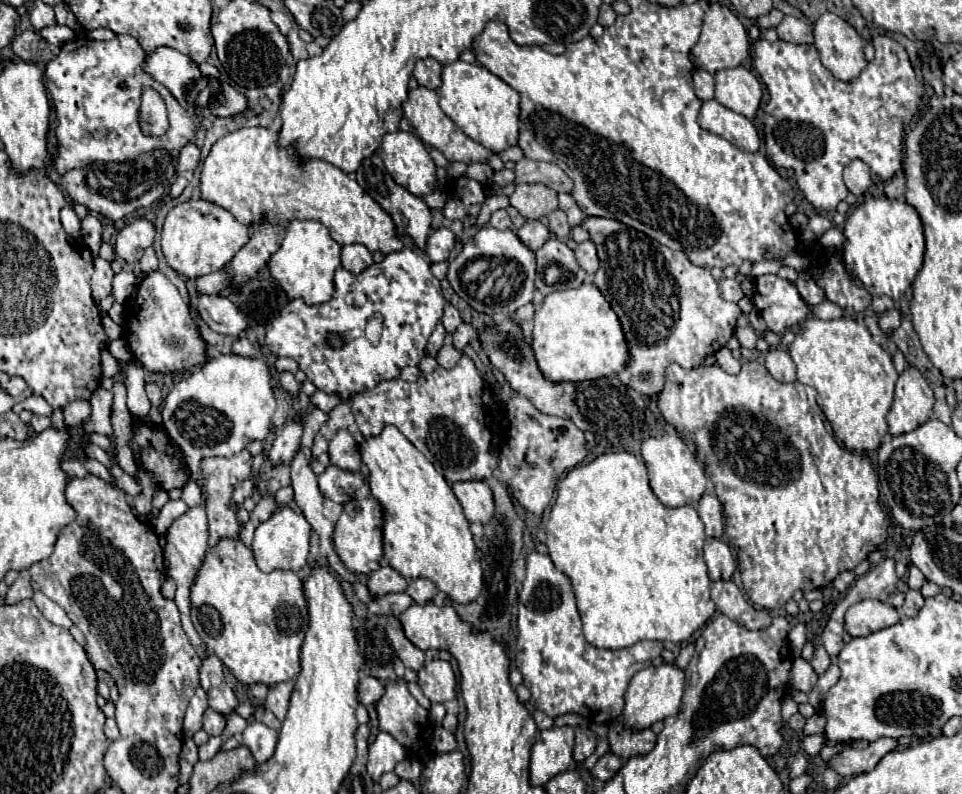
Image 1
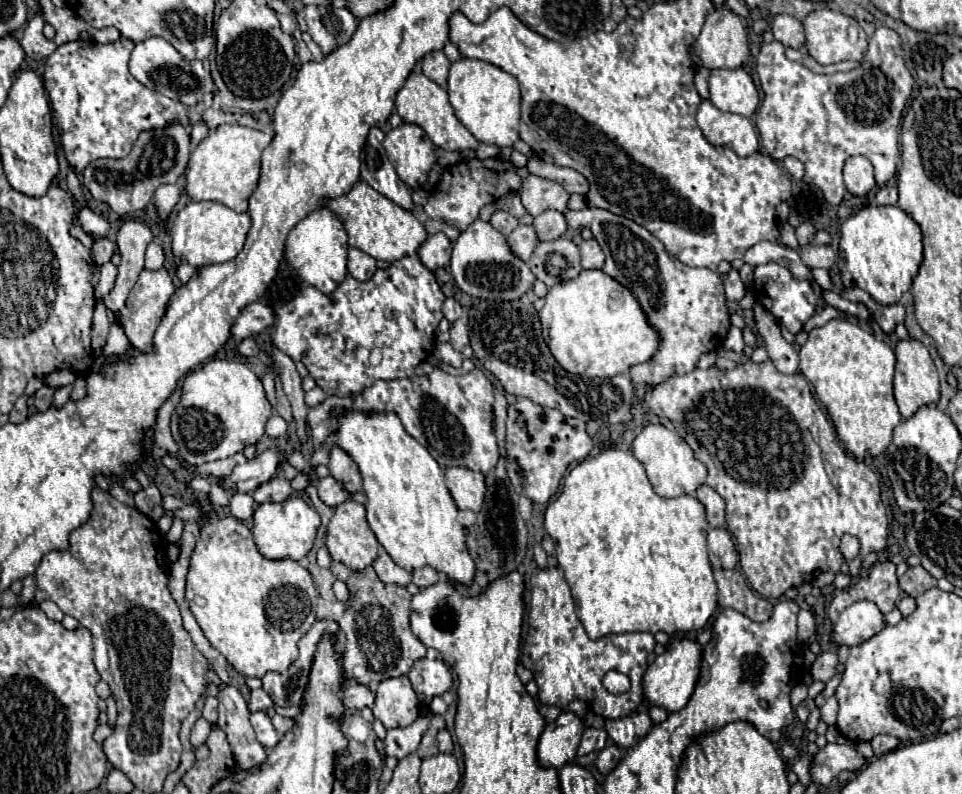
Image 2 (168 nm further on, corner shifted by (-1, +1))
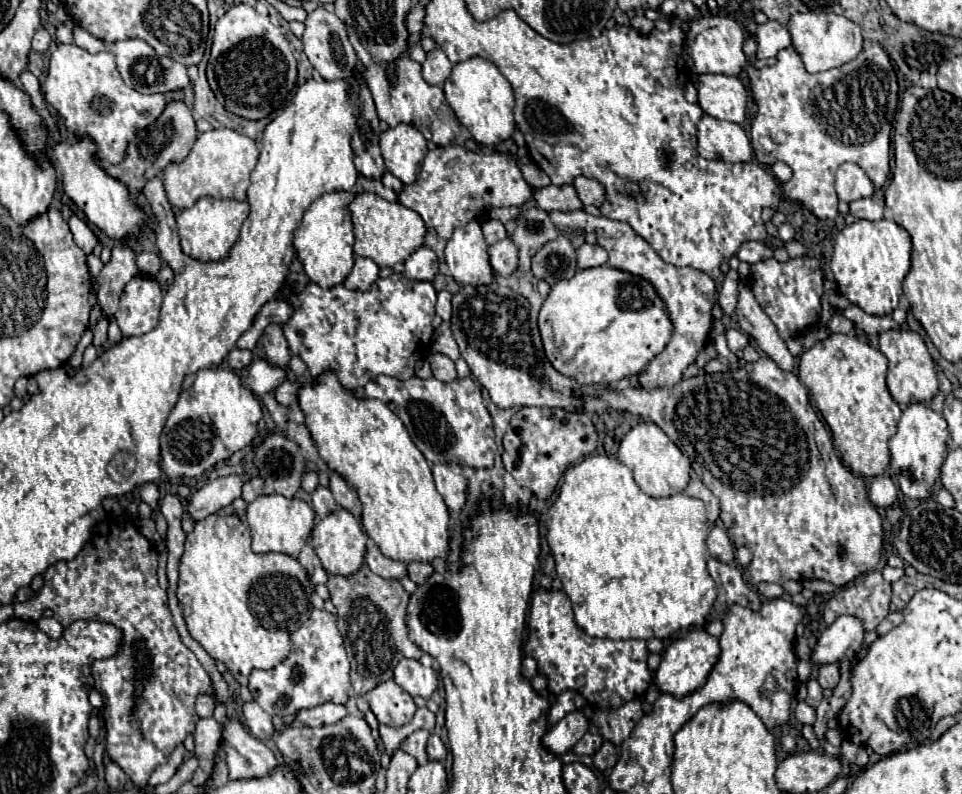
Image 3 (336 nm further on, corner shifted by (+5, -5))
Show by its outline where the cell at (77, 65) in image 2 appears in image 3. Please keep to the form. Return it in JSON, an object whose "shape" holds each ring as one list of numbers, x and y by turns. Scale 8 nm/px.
{"shape":[[57,44,51,54,47,78,43,84,45,100,59,112,63,126,73,136,89,134,97,144,99,160,119,164,127,158,127,146,137,130,149,126,165,108,163,94,139,94,121,80,115,56,109,52,89,54,75,44]]}

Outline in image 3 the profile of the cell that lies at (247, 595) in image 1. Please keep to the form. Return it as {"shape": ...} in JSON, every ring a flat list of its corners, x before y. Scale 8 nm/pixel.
{"shape":[[211,514,203,522,197,522,193,532,187,534,185,552,179,562,179,606,183,610,189,634,207,650,213,660,223,662,233,674,249,676,253,668,269,670,287,658,291,634,311,614,311,592,309,576,297,558,279,552,255,554,251,550,249,528,239,520,239,516]]}

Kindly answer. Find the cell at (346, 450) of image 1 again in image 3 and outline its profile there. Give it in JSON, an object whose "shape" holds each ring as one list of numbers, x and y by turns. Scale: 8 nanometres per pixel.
{"shape":[[331,474,331,484,329,484,333,496,335,496,335,502,339,506,343,506,345,510,349,510,355,518,361,518,361,502,355,494,355,490,339,476,339,474]]}

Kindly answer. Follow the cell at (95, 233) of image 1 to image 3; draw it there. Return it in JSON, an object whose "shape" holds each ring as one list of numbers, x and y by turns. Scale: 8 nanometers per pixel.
{"shape":[[71,216,71,218,69,218,69,228,71,228,71,234,73,234,73,238,75,238,75,244,77,244,85,254,91,254,93,248,95,248,95,244,97,244,97,238,95,238,95,234,91,232,91,228,89,228,83,220,79,220,77,216]]}

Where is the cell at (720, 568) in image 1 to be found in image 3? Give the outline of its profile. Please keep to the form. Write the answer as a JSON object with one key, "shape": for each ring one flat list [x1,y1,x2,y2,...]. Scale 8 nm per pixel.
{"shape":[[713,526,713,530,709,532,709,538,707,538,707,548,711,552,713,558,721,560,721,562,727,562,731,564,735,560,735,546,731,542,731,538,727,536,727,532,721,528,721,526]]}

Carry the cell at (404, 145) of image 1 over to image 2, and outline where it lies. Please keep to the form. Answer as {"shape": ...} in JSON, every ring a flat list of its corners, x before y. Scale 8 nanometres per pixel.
{"shape":[[401,124,385,134,383,148,399,178,409,188,421,188,435,164,435,146,417,124]]}

